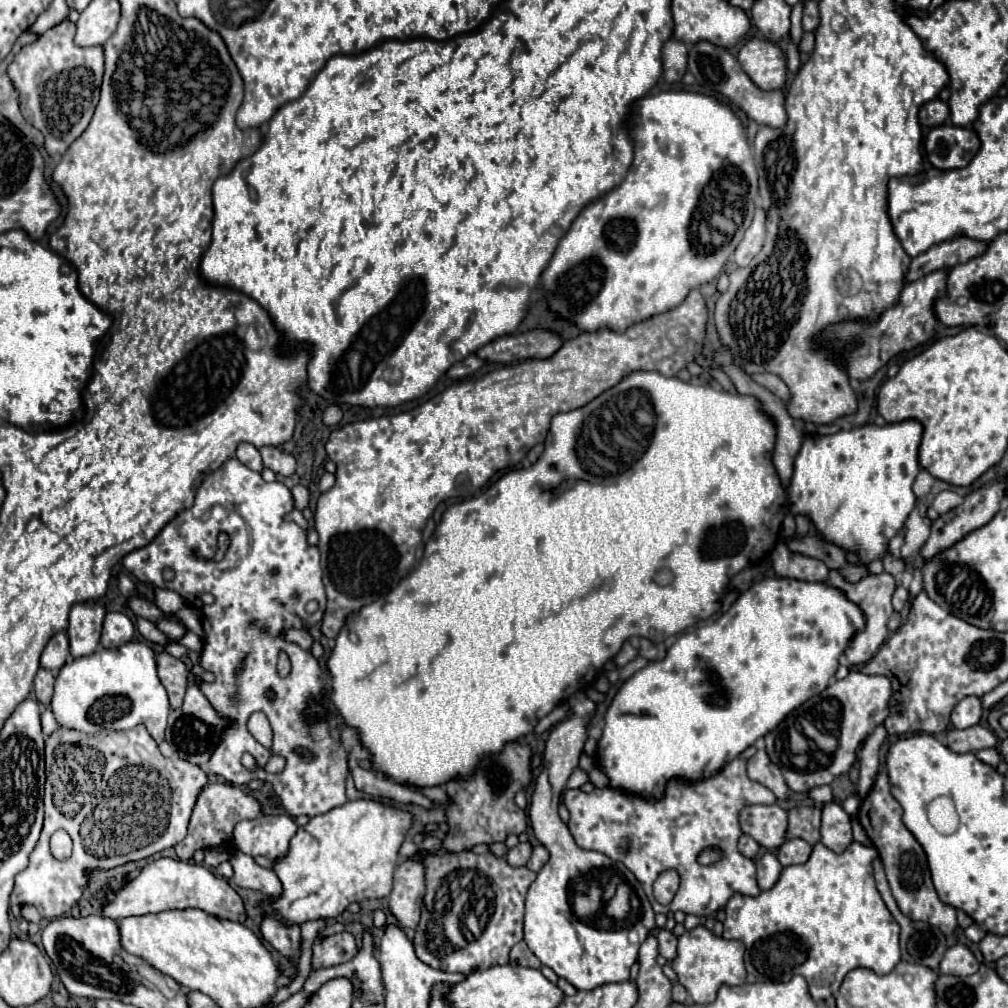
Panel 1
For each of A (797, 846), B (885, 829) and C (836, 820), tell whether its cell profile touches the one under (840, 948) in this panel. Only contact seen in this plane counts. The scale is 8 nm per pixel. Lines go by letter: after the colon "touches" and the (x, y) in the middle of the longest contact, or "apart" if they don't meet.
A: touches (801, 863)
B: touches (876, 849)
C: touches (832, 849)

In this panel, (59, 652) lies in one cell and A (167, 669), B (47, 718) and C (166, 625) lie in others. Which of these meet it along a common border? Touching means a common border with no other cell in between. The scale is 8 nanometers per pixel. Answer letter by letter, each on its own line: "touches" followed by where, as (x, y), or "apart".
A: apart
B: apart
C: apart

